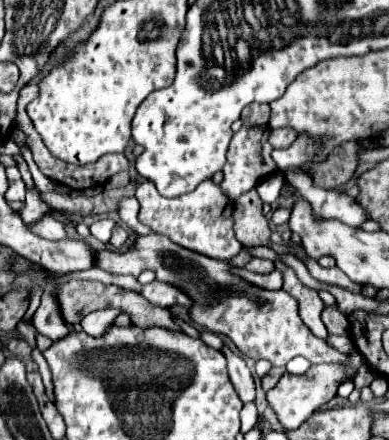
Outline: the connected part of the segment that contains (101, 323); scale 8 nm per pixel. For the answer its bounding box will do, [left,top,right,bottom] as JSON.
[81,309,121,335]

